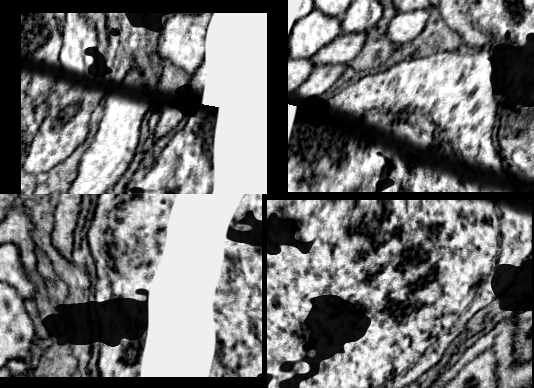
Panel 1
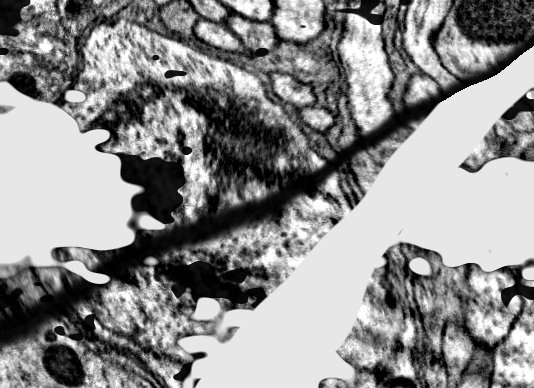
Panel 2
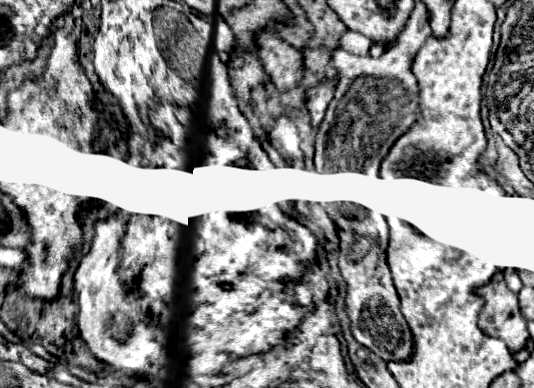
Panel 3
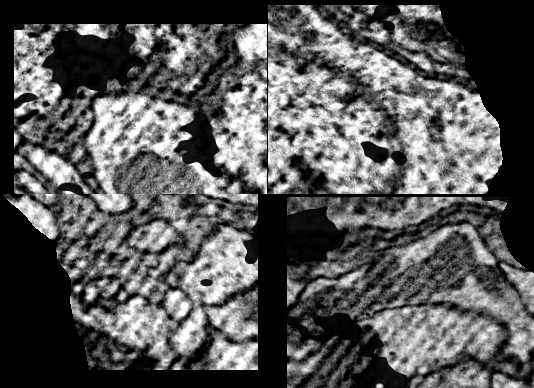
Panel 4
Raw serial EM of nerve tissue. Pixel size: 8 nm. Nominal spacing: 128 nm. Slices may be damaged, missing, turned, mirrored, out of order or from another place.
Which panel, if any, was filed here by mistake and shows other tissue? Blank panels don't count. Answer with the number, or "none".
none

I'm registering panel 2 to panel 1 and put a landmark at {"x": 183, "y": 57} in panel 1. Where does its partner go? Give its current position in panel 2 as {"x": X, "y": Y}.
{"x": 323, "y": 39}

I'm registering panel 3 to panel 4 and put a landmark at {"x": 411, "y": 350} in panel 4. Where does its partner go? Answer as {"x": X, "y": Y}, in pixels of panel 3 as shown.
{"x": 453, "y": 285}

